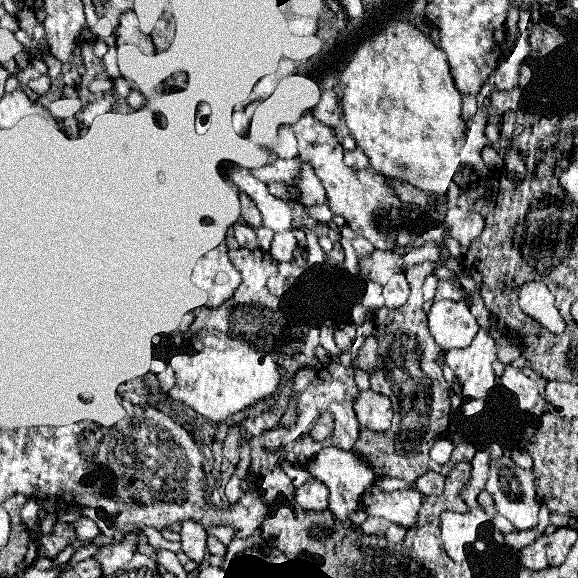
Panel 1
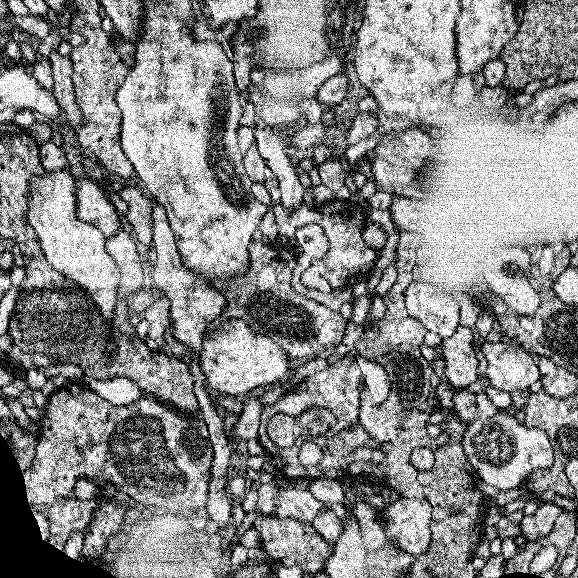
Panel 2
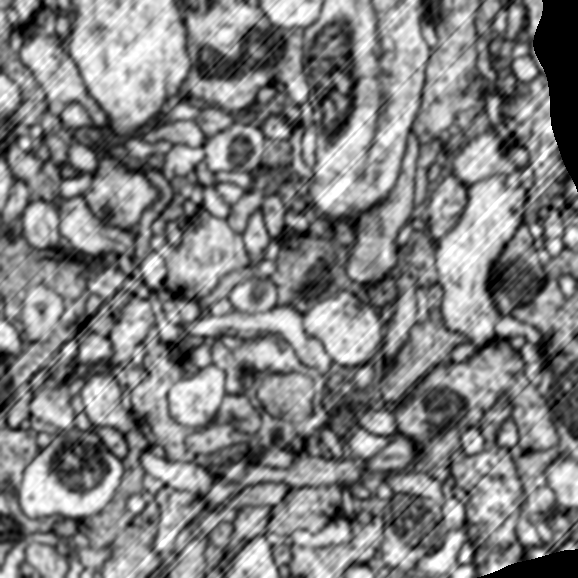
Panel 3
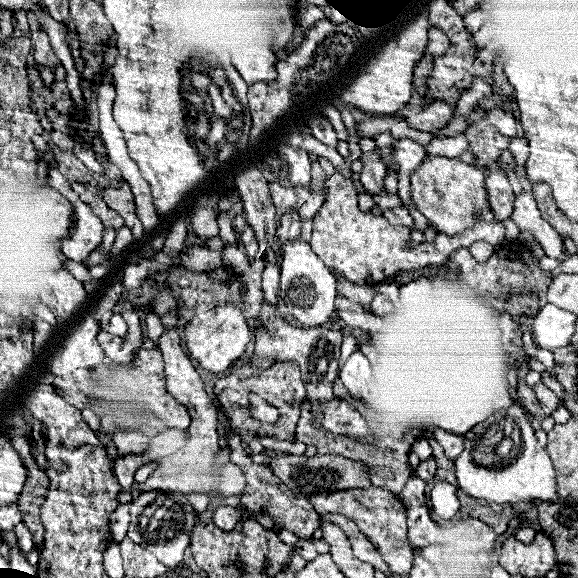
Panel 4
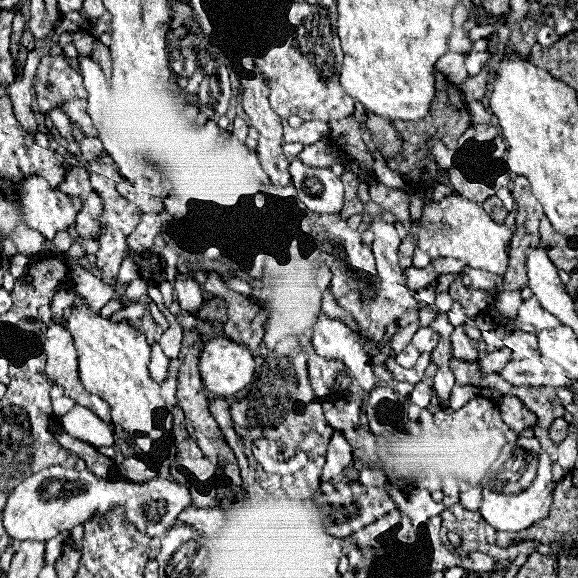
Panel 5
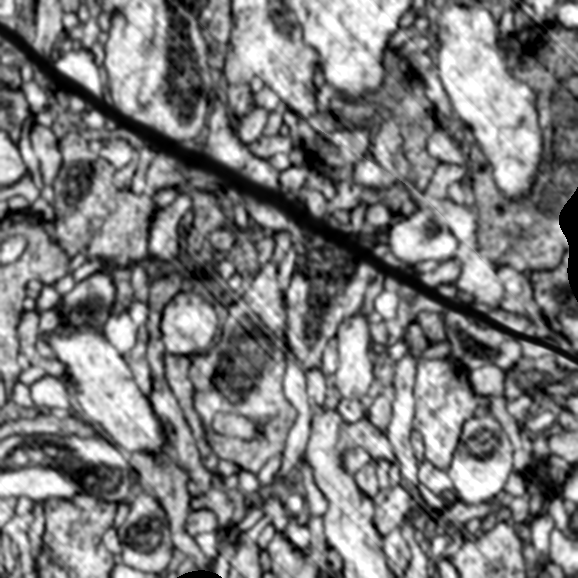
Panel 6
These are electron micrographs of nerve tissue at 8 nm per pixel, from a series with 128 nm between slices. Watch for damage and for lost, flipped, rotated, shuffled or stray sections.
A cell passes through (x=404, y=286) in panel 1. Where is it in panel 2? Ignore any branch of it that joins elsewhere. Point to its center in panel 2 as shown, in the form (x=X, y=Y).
(x=390, y=275)

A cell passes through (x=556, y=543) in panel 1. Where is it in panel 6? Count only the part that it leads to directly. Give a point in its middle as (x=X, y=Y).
(x=492, y=572)

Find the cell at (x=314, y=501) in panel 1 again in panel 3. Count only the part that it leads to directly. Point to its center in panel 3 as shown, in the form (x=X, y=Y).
(x=251, y=522)

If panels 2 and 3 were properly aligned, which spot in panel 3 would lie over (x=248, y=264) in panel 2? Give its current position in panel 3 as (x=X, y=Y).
(x=318, y=238)

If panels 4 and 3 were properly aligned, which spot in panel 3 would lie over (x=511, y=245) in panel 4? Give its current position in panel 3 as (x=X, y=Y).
(x=51, y=258)

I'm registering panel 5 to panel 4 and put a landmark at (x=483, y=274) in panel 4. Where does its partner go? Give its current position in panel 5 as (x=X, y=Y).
(x=470, y=296)

